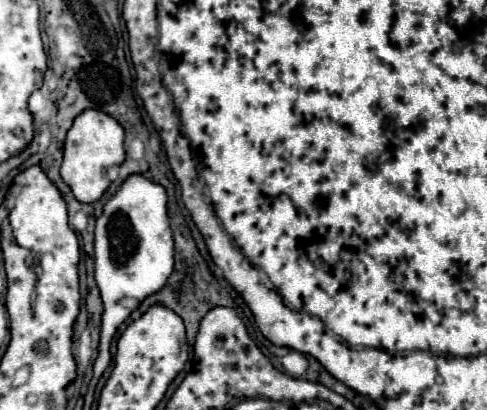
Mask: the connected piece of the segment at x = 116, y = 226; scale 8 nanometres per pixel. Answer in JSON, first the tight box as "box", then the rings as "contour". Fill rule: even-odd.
{"box":[93,174,173,380],"contour":[[[129,174],[119,190],[109,198],[103,206],[103,214],[95,224],[95,282],[103,298],[103,316],[101,316],[101,338],[99,338],[99,354],[93,364],[93,380],[99,380],[105,368],[111,362],[111,340],[121,322],[129,318],[129,314],[141,304],[143,298],[161,290],[167,278],[173,272],[173,234],[169,228],[167,216],[167,192],[161,184],[151,182],[143,174]]]}

